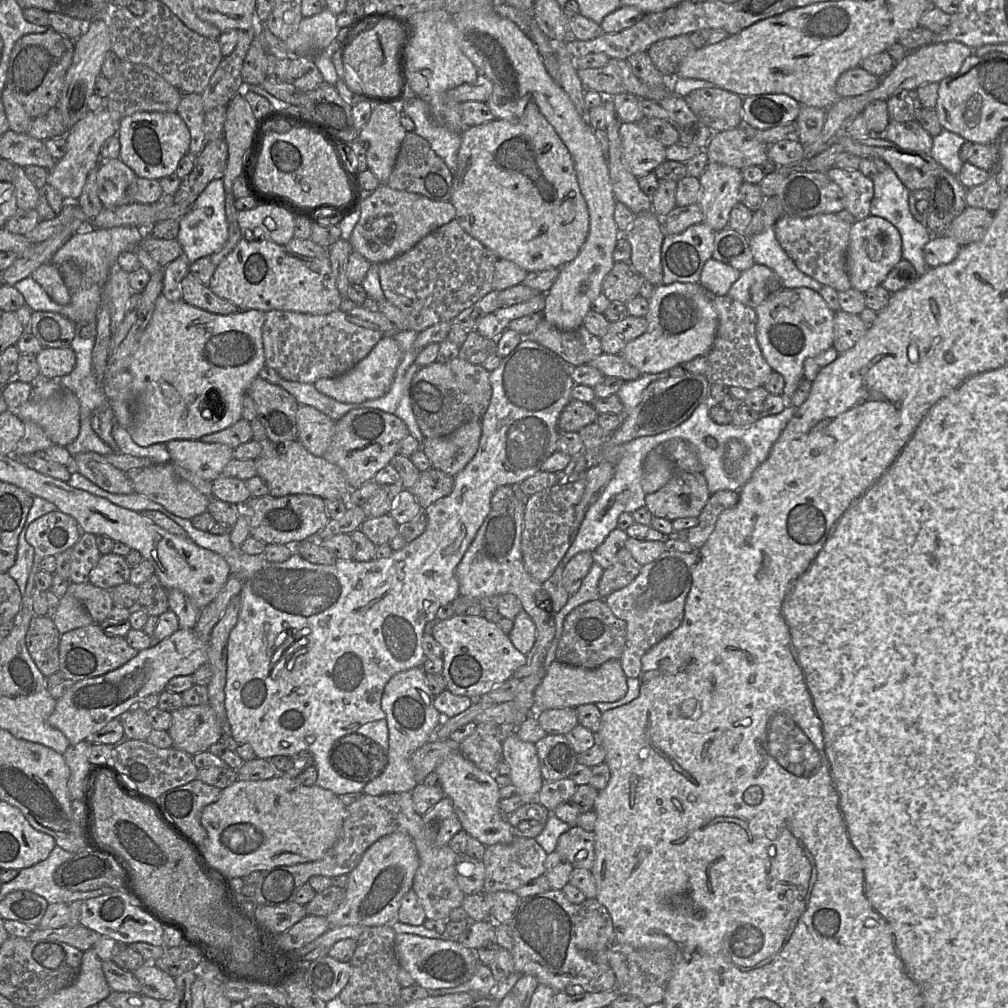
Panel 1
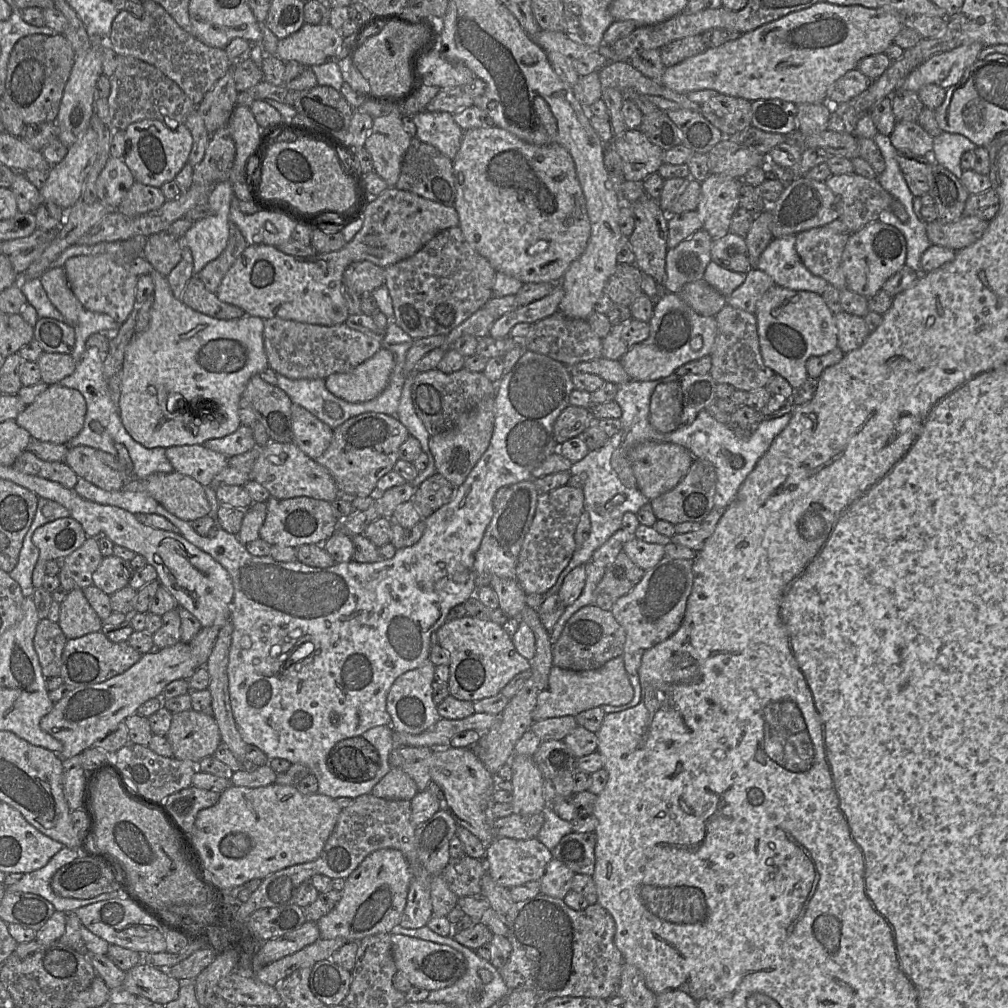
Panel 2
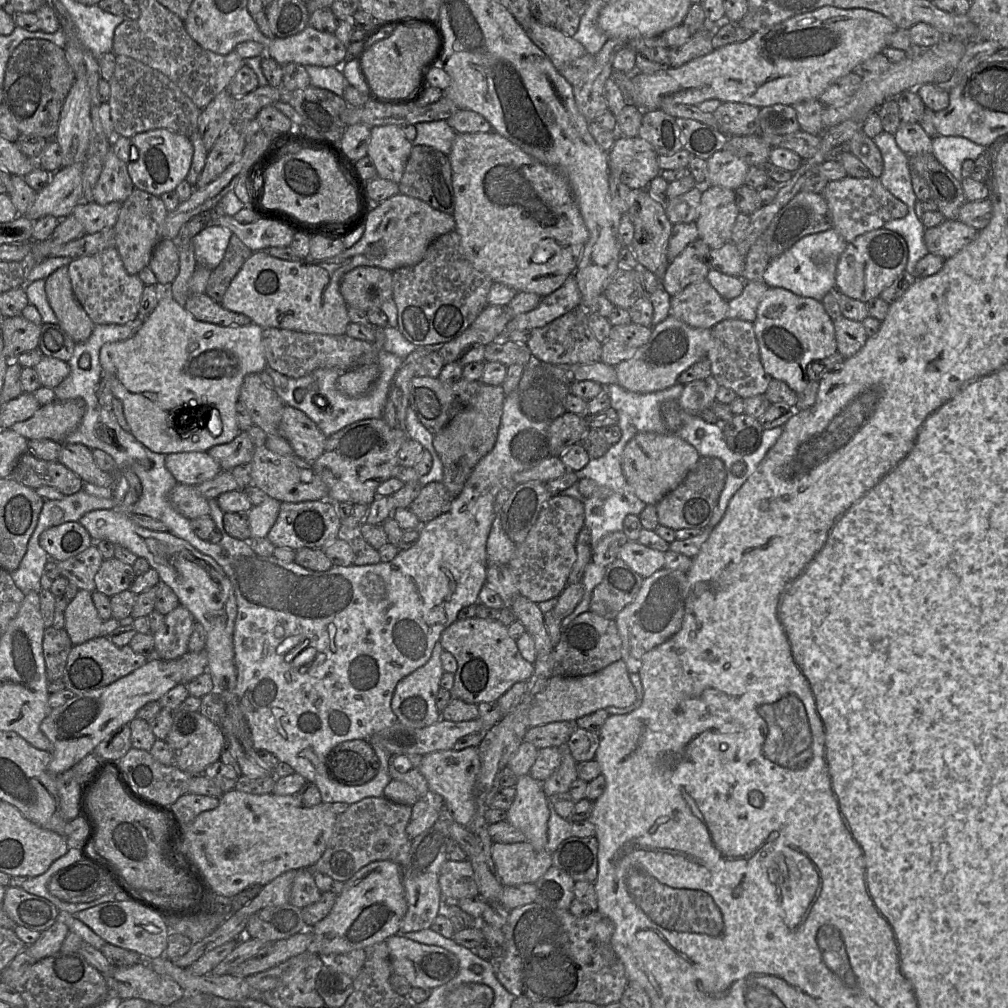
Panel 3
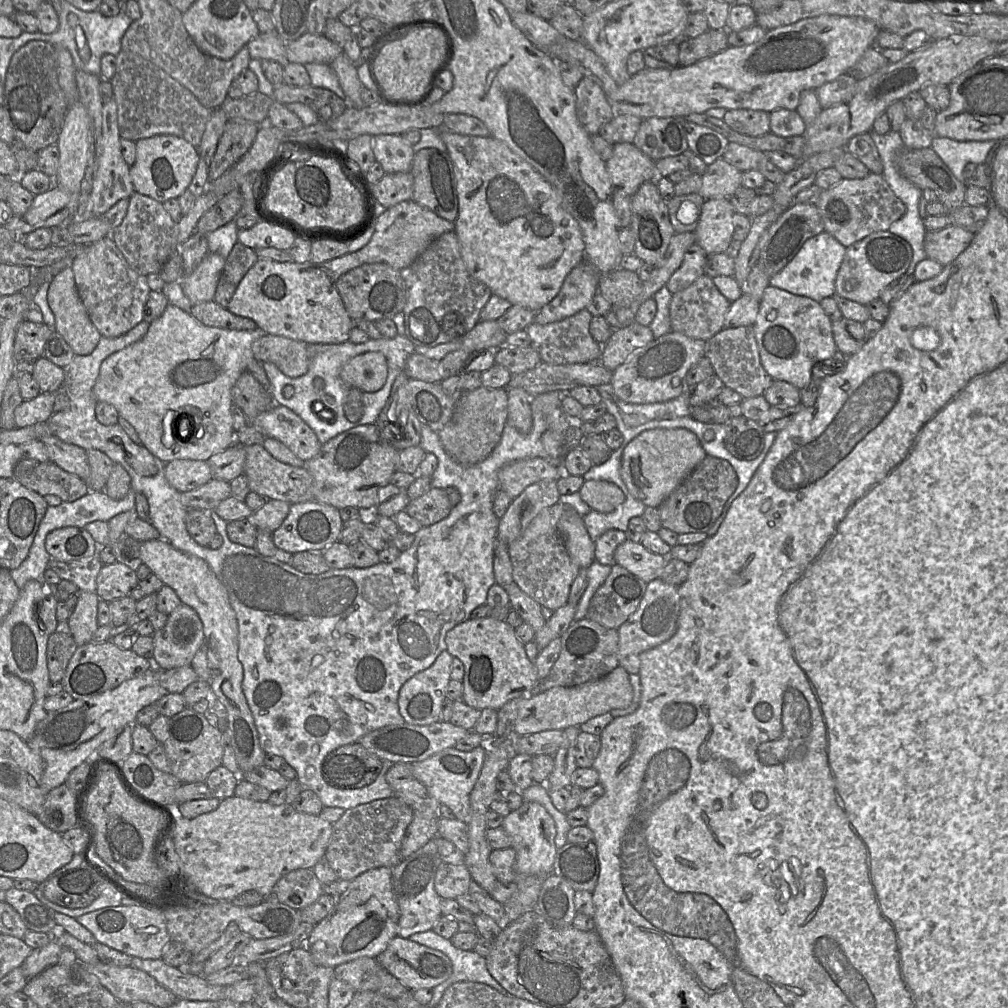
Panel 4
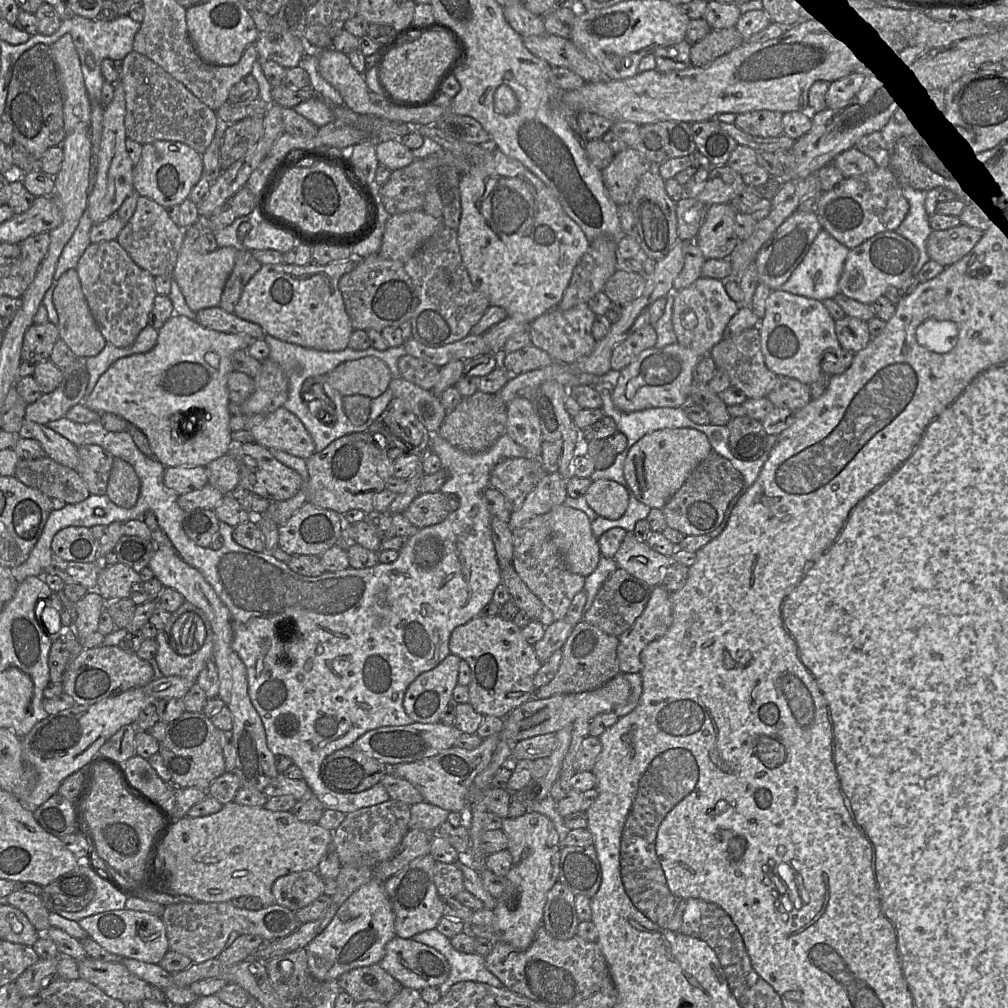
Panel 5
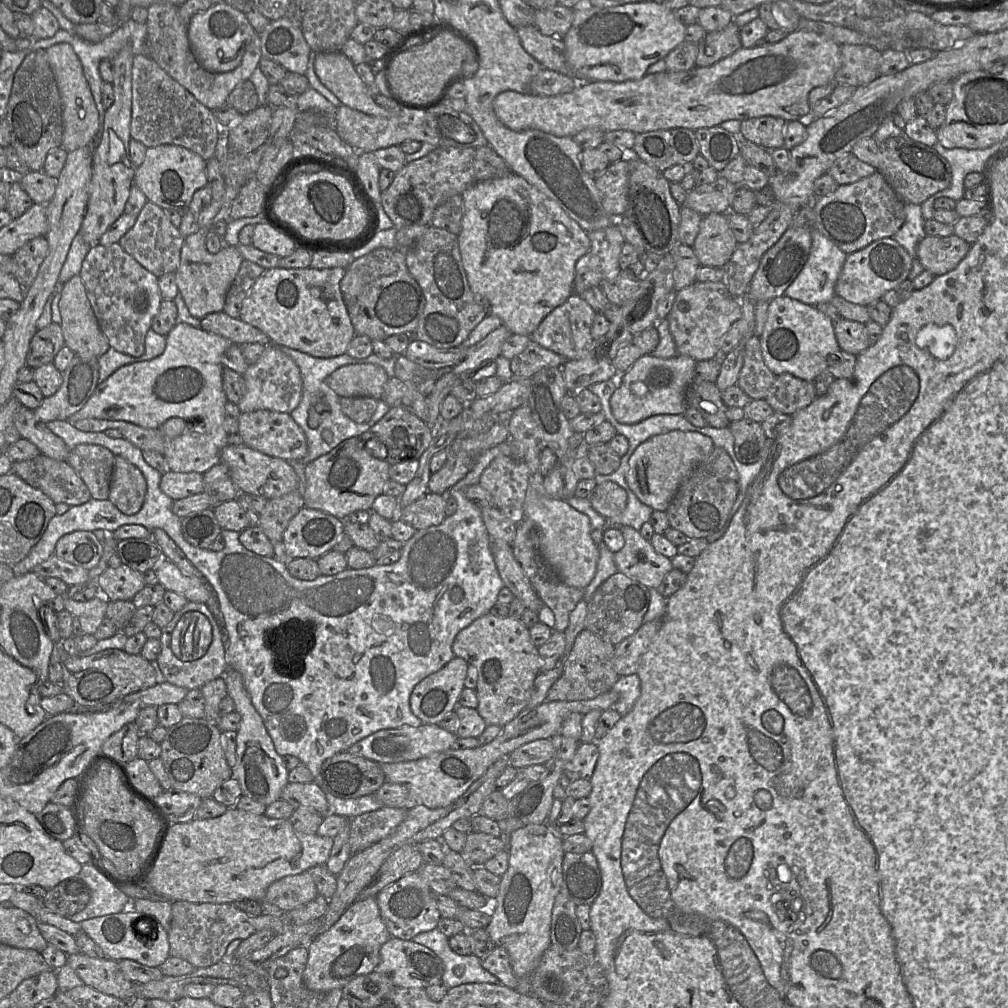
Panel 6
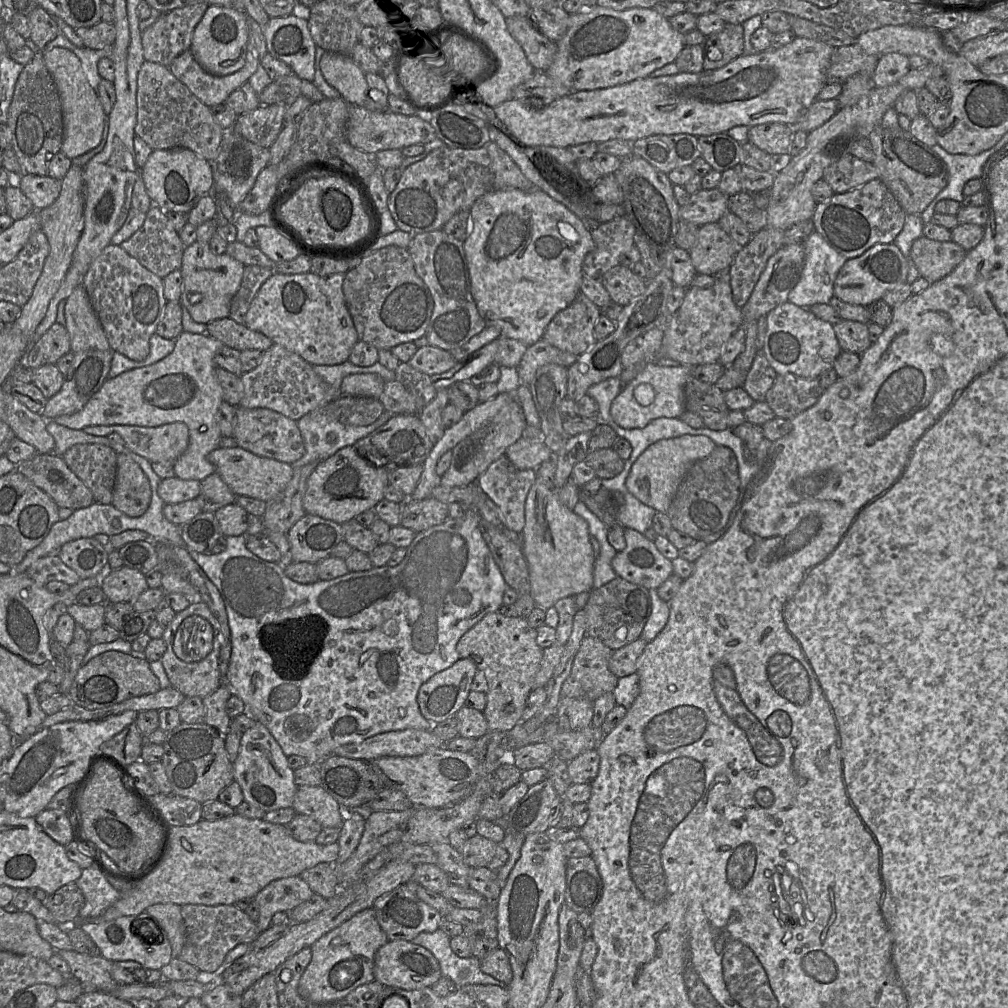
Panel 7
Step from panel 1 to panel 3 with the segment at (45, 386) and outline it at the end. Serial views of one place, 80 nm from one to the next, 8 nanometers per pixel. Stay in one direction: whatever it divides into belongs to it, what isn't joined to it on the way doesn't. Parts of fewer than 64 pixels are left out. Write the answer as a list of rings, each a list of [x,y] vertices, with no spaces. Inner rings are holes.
[[[82,398],[53,401],[42,405],[32,417],[10,429],[29,440],[50,439],[63,442],[80,424],[86,411]]]

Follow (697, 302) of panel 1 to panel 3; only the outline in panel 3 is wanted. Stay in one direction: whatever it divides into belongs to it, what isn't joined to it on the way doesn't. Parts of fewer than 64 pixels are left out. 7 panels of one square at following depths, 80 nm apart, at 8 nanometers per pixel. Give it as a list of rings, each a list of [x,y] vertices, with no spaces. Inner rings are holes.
[[[669,315],[652,328],[651,337],[645,345],[615,366],[617,384],[636,393],[657,392],[675,385],[682,372],[707,356],[711,348],[711,333],[711,329],[693,328]]]

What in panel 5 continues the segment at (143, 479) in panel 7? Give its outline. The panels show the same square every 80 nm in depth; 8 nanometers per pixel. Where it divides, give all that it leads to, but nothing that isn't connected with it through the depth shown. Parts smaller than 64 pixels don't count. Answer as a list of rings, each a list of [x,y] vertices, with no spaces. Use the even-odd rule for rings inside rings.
[[[114,458],[110,472],[107,496],[119,507],[133,507],[140,494],[140,479],[134,468],[121,458]]]

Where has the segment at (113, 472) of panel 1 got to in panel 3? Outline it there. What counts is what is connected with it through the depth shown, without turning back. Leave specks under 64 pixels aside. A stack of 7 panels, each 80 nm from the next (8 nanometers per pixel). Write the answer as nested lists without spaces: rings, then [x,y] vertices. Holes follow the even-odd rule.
[[[62,443],[58,462],[77,474],[84,483],[112,488],[116,476],[102,471],[94,461],[92,450],[83,444]]]

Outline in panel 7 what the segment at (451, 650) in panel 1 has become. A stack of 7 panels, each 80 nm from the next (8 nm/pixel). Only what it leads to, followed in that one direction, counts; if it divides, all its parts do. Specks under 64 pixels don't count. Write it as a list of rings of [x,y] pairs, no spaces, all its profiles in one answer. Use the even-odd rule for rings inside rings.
[[[498,611],[486,614],[459,639],[456,650],[461,658],[472,659],[477,669],[483,671],[487,679],[487,703],[483,711],[489,731],[510,731],[522,719],[526,700],[533,689],[533,681],[540,669],[543,649],[536,643],[537,630],[531,627],[526,618],[521,616],[507,617]]]

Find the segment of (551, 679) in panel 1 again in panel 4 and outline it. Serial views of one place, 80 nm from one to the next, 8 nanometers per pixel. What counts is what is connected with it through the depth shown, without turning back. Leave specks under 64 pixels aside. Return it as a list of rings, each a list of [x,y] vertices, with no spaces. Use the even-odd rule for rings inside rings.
[[[618,665],[607,675],[572,687],[553,687],[541,693],[522,698],[522,705],[519,708],[517,718],[513,725],[515,736],[524,736],[546,730],[565,730],[570,726],[580,726],[589,719],[608,713],[613,709],[625,709],[630,706],[633,700],[633,687],[629,680],[629,673]]]

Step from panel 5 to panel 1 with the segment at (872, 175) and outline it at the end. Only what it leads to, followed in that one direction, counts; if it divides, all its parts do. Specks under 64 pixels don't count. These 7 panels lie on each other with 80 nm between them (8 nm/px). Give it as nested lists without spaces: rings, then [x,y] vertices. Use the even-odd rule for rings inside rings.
[[[836,166],[827,171],[828,177],[840,186],[844,193],[844,208],[856,220],[870,215],[871,201],[874,196],[873,181],[858,169],[841,169]]]

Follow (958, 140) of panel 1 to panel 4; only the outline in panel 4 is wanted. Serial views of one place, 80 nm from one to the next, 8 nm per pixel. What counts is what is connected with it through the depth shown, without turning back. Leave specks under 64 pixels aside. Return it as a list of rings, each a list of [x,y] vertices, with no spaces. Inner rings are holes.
[[[934,136],[931,148],[952,171],[954,176],[965,183],[963,169],[969,162],[984,163],[995,140],[958,141],[947,137]]]

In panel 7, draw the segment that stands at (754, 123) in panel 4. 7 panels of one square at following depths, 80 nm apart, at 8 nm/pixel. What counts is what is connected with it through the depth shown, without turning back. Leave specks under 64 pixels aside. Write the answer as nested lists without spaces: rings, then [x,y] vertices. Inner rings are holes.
[[[766,123],[749,127],[748,141],[770,155],[790,153],[793,127]]]

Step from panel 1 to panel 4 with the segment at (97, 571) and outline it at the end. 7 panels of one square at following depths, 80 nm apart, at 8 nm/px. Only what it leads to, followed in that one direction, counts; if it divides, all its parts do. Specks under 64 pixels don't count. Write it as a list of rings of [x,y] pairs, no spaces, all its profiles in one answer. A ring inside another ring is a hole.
[[[125,564],[103,565],[96,579],[96,594],[106,602],[126,597],[137,585],[136,572]]]

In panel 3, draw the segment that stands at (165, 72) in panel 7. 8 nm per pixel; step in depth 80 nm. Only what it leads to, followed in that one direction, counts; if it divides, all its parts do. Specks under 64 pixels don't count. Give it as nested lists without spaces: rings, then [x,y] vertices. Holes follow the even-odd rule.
[[[117,55],[109,84],[108,103],[117,134],[131,138],[141,132],[163,128],[190,138],[198,131],[201,109],[160,71],[131,57]]]

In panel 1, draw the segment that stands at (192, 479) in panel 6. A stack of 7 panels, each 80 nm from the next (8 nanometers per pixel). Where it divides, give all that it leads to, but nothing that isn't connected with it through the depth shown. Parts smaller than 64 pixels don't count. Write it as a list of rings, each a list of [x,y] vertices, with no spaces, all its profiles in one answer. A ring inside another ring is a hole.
[[[172,440],[167,443],[171,461],[198,477],[213,482],[234,458],[234,449],[200,440]]]

